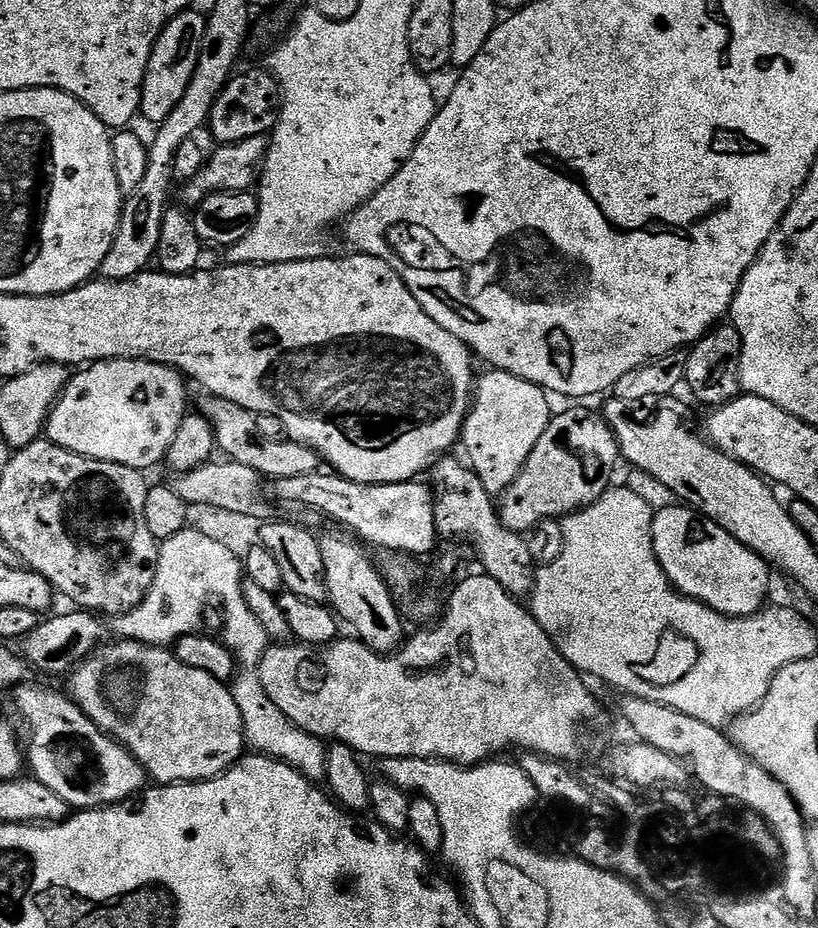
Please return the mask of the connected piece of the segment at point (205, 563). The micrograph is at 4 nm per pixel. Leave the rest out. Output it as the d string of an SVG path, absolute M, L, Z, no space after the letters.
M187 527L174 538L160 544L160 557L156 563L156 577L138 607L121 616L111 617L110 628L122 640L136 640L152 648L175 645L186 635L199 633L204 620L204 607L212 596L220 599L224 607L224 636L222 643L232 652L237 665L255 669L270 646L266 630L250 614L250 606L244 597L246 577L242 560L226 550L221 543L206 538L205 534Z

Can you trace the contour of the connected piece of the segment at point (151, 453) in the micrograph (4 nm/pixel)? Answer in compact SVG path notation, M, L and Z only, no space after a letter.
M97 360L77 372L80 373L69 379L52 406L46 425L46 439L74 454L102 462L118 462L141 470L149 470L159 460L161 463L168 455L170 442L174 442L174 434L178 434L178 426L182 426L184 417L190 412L189 385L185 377L175 368L151 364L148 360Z

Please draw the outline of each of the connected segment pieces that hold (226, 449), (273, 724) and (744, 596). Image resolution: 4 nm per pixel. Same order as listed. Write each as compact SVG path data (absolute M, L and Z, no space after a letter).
M209 395L198 408L199 415L205 416L216 435L216 447L233 464L250 466L262 478L269 481L281 480L282 478L295 478L297 474L310 474L321 467L322 461L313 448L305 444L299 444L293 440L282 442L270 442L265 438L262 430L258 430L257 415L226 398L218 398Z
M241 671L235 677L231 685L234 694L234 702L238 702L238 710L242 714L242 726L244 727L245 745L255 755L269 756L271 760L281 760L289 764L294 770L298 770L307 780L320 782L325 779L324 753L326 751L325 741L319 736L311 736L306 730L302 730L270 698L266 698L266 690L262 690L262 682L255 671Z
M677 506L657 511L652 518L652 541L654 554L666 578L680 595L702 602L707 608L712 608L723 616L752 616L765 607L764 599L768 596L769 564L757 552L742 546L738 538L722 530L722 526L708 520L696 509Z

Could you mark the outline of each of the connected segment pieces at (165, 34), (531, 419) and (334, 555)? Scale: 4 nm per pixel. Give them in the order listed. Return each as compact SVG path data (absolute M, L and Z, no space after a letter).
M185 10L179 12L164 27L156 40L144 75L139 110L139 115L145 116L152 126L159 126L166 118L170 118L170 110L174 110L174 106L182 102L182 94L186 94L186 86L190 86L190 78L194 78L194 70L198 66L198 50L202 46L202 34L205 30L205 17L199 16L196 10Z
M488 370L481 380L479 377L475 381L474 395L468 416L464 419L460 440L462 448L464 444L465 454L468 455L467 463L492 497L499 497L512 485L514 478L518 478L518 474L526 466L526 458L530 458L530 450L534 450L534 446L538 446L538 438L546 434L546 426L554 415L554 408L548 405L548 399L550 396L545 389L518 378L513 372Z
M321 535L319 537L319 542L322 546L322 562L326 565L326 586L328 587L327 603L347 627L349 624L349 626L356 631L353 633L355 633L359 639L363 640L366 647L373 648L375 652L381 654L391 654L397 651L406 639L404 624L400 621L402 612L398 607L398 601L394 599L392 591L388 589L388 582L384 578L383 571L381 571L379 567L376 569L375 562L364 553L364 551L366 551L365 545L357 542L351 535L340 535L344 536Z

